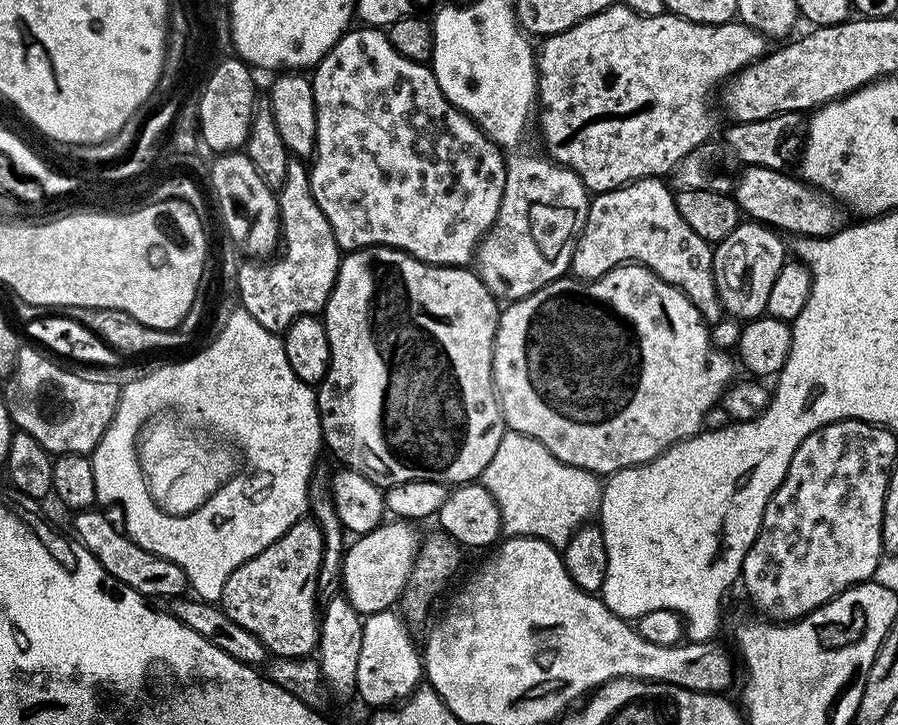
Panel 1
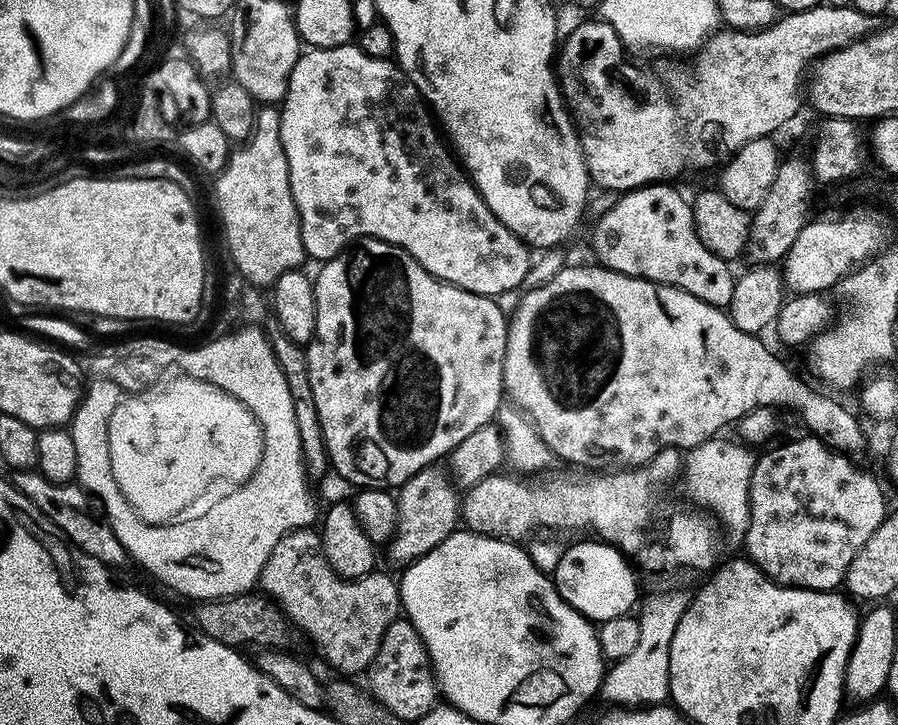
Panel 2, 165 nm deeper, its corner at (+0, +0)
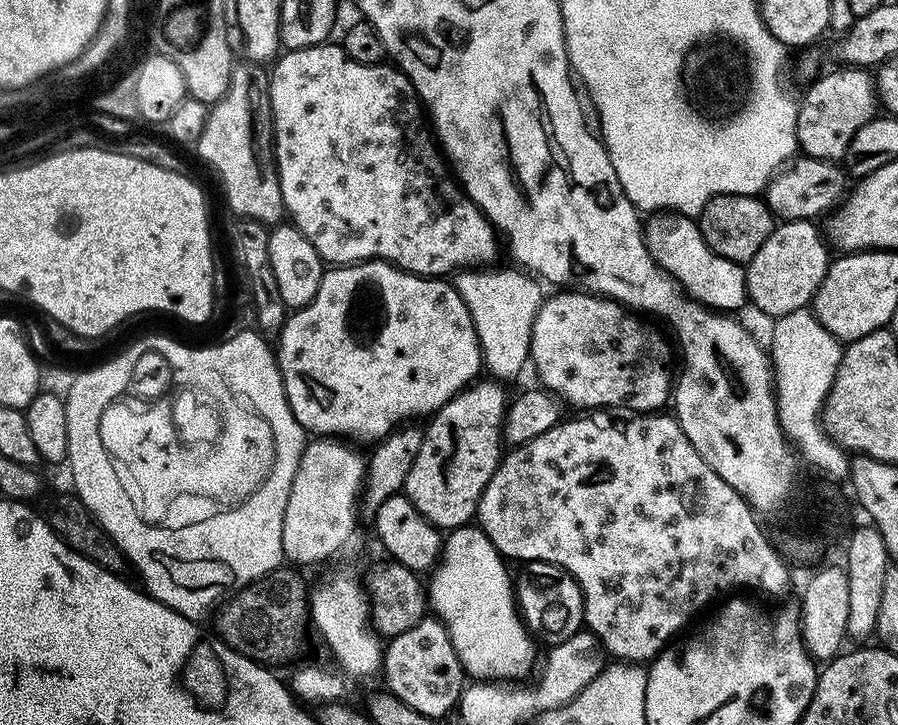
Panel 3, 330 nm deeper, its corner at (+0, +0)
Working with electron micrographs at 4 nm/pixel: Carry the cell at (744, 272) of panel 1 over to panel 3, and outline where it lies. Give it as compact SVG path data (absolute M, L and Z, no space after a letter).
M836 66L825 76L817 75L798 100L796 143L805 156L819 160L843 161L854 134L866 126L878 112L878 93L873 73L866 68Z

